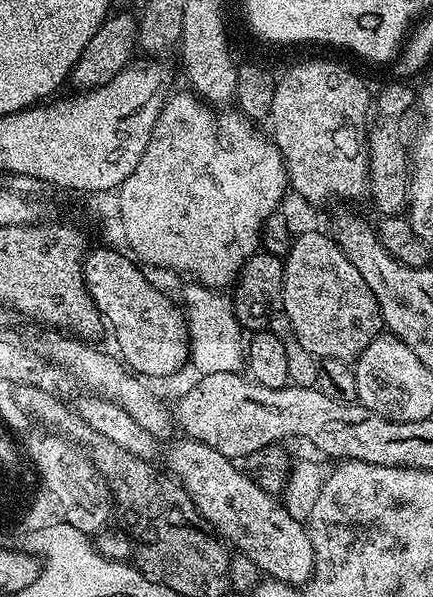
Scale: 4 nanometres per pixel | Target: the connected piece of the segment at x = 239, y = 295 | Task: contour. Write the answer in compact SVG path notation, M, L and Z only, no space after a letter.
M255 252L242 265L242 271L239 272L232 286L232 301L236 320L242 326L243 331L270 330L276 336L280 336L280 340L284 340L284 352L288 355L290 382L296 386L314 388L318 385L319 359L315 358L312 352L308 352L308 348L304 348L304 344L300 344L300 340L296 340L288 316L284 312L284 304L282 303L283 265L283 259L265 252Z

